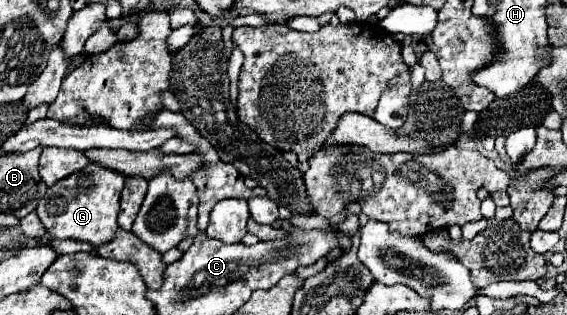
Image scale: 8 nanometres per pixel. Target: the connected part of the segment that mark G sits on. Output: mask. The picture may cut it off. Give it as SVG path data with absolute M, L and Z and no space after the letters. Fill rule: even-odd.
M86 166L80 172L56 182L48 188L46 196L38 202L38 216L52 238L58 240L80 240L92 246L108 244L118 230L118 212L120 212L120 194L124 188L120 174L104 170L102 166Z

